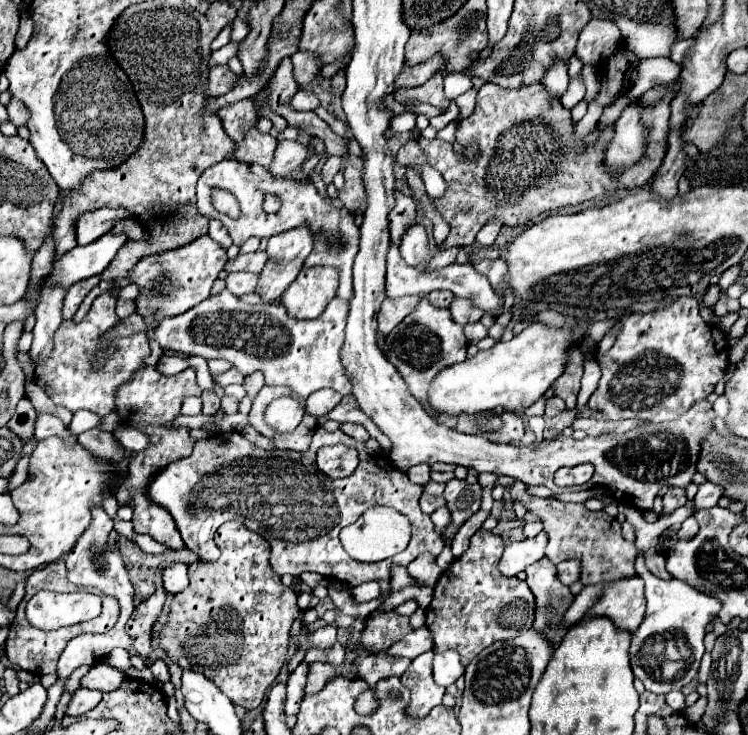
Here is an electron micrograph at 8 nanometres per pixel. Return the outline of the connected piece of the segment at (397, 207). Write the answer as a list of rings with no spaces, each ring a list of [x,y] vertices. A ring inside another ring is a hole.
[[[394,191],[394,209],[388,215],[390,221],[390,237],[392,241],[398,245],[402,235],[406,233],[406,227],[410,227],[414,223],[416,217],[416,201],[410,195],[404,195],[400,191]]]

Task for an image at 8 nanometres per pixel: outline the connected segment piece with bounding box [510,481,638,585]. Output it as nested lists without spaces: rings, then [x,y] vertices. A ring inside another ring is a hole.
[[[514,481],[510,485],[512,501],[518,501],[526,507],[526,513],[534,515],[548,535],[546,557],[556,565],[566,559],[582,561],[580,581],[584,585],[596,585],[604,581],[618,581],[624,577],[634,577],[634,561],[636,547],[620,535],[620,523],[604,511],[588,511],[586,505],[580,503],[562,503],[556,499],[542,499],[538,495],[528,493],[528,485],[522,481]]]

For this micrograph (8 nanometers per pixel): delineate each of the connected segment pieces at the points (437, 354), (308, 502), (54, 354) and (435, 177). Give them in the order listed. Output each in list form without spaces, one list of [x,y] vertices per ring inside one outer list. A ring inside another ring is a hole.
[[[422,299],[416,305],[416,309],[400,325],[396,325],[390,335],[386,335],[386,341],[384,341],[386,359],[398,369],[398,373],[408,385],[408,391],[424,405],[424,409],[432,417],[438,417],[438,415],[426,407],[426,389],[430,387],[430,381],[438,371],[466,359],[468,343],[462,329],[464,329],[462,325],[452,321],[448,309],[432,307],[428,299]]]
[[[324,427],[314,431],[312,445],[306,453],[276,449],[266,453],[240,433],[218,433],[196,441],[190,457],[170,463],[154,475],[148,485],[148,497],[172,513],[186,547],[204,561],[216,561],[220,557],[220,549],[214,543],[216,529],[224,521],[240,521],[250,531],[268,539],[274,573],[300,575],[304,571],[316,571],[352,587],[366,581],[378,581],[380,597],[386,597],[390,591],[390,569],[394,565],[408,567],[418,555],[430,553],[438,557],[444,549],[444,541],[434,531],[434,523],[418,505],[420,495],[422,485],[412,483],[406,473],[394,469],[382,455],[370,455],[364,443],[348,437],[340,429],[328,433]],[[336,443],[346,443],[360,451],[360,467],[346,479],[330,479],[314,465],[318,449]],[[376,505],[394,507],[406,515],[412,523],[412,539],[400,555],[386,559],[388,563],[358,563],[344,551],[338,535],[366,509]]]
[[[102,293],[94,299],[90,311],[80,323],[62,321],[62,325],[54,333],[54,349],[42,363],[36,365],[34,381],[38,385],[44,385],[44,391],[48,397],[70,411],[88,409],[100,417],[114,411],[114,395],[122,383],[126,383],[136,369],[142,367],[142,359],[150,355],[146,333],[134,333],[128,337],[116,337],[116,339],[104,339],[104,333],[110,331],[114,325],[118,325],[116,317],[116,297],[110,293]],[[114,347],[114,355],[110,355],[102,369],[94,369],[94,359],[100,351]]]
[[[424,165],[424,167],[420,167],[420,177],[422,177],[426,193],[430,197],[440,197],[444,193],[444,179],[436,169],[432,169],[430,165]]]

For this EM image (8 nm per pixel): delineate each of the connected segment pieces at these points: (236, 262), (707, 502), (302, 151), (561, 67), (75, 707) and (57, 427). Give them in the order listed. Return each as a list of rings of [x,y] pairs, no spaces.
[[[256,251],[256,253],[248,253],[248,255],[238,253],[238,257],[234,257],[234,259],[230,259],[226,263],[226,273],[230,273],[230,271],[258,273],[258,271],[262,271],[262,267],[264,267],[266,261],[268,259],[266,259],[266,253],[264,251]]]
[[[704,483],[700,485],[696,497],[694,497],[694,511],[698,509],[708,509],[712,505],[718,503],[718,499],[722,497],[722,487],[714,487],[714,483]]]
[[[282,141],[276,147],[274,159],[272,159],[268,171],[274,177],[286,177],[292,169],[296,169],[296,167],[300,167],[304,163],[306,155],[308,155],[308,147],[304,147],[304,145],[296,143],[296,141]]]
[[[554,63],[554,67],[550,67],[550,71],[546,71],[546,75],[542,77],[542,83],[552,95],[562,97],[562,91],[566,91],[568,87],[568,65]]]
[[[78,689],[74,693],[74,697],[70,699],[68,707],[66,707],[66,715],[72,717],[80,717],[84,713],[88,713],[90,709],[94,709],[98,705],[98,701],[102,699],[100,691],[92,691],[92,689]]]
[[[40,413],[38,421],[36,421],[36,433],[34,433],[34,437],[42,441],[42,439],[52,437],[52,435],[56,435],[56,437],[60,437],[64,441],[72,439],[70,429],[58,417],[54,417],[54,415],[42,415]]]

